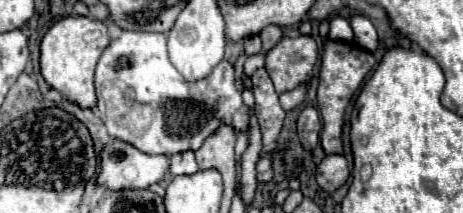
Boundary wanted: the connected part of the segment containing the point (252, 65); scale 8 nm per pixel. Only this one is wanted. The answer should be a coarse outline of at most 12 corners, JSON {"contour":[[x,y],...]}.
{"contour":[[263,54],[247,56],[245,82],[251,90],[251,74],[263,66]]}

